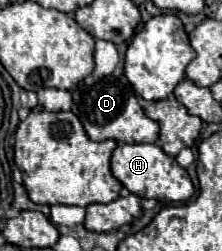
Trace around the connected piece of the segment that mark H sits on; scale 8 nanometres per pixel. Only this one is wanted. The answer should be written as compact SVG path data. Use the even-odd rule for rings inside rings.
M119 145L111 157L111 171L113 175L127 187L133 195L157 201L187 201L193 195L193 183L183 167L177 161L163 153L157 145Z

